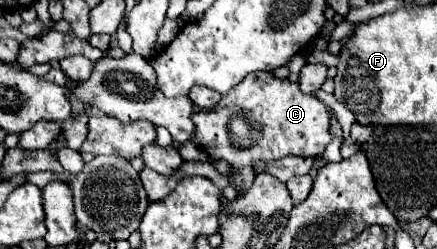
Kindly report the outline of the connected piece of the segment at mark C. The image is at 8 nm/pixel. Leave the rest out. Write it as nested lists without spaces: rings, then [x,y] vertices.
[[[266,72],[250,74],[248,78],[244,78],[244,82],[240,82],[228,94],[222,96],[222,100],[218,102],[218,110],[216,106],[212,110],[198,110],[192,114],[192,122],[196,124],[194,144],[202,148],[212,160],[226,160],[236,168],[236,172],[228,178],[234,186],[244,188],[240,194],[244,194],[246,188],[252,186],[256,176],[252,166],[256,162],[272,162],[284,156],[322,156],[326,144],[332,140],[330,112],[326,104],[314,94],[304,94],[296,82],[280,80]]]

